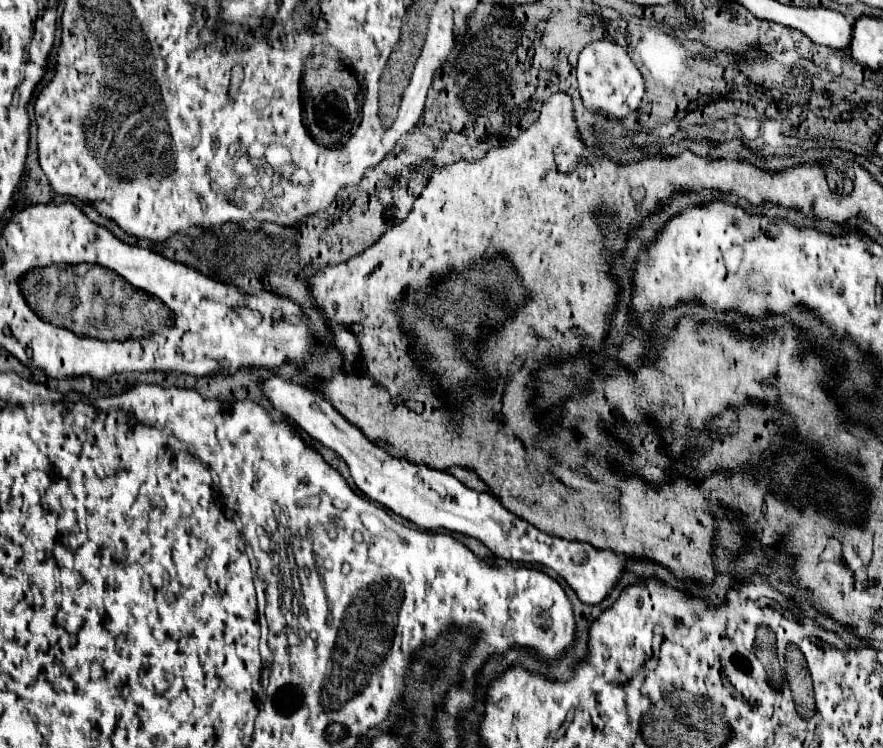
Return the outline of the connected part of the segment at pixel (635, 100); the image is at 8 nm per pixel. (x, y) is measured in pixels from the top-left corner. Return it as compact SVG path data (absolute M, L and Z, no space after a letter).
M596 41L588 45L578 59L578 89L586 109L598 109L608 119L624 119L636 111L642 99L642 75L624 47L614 41Z

